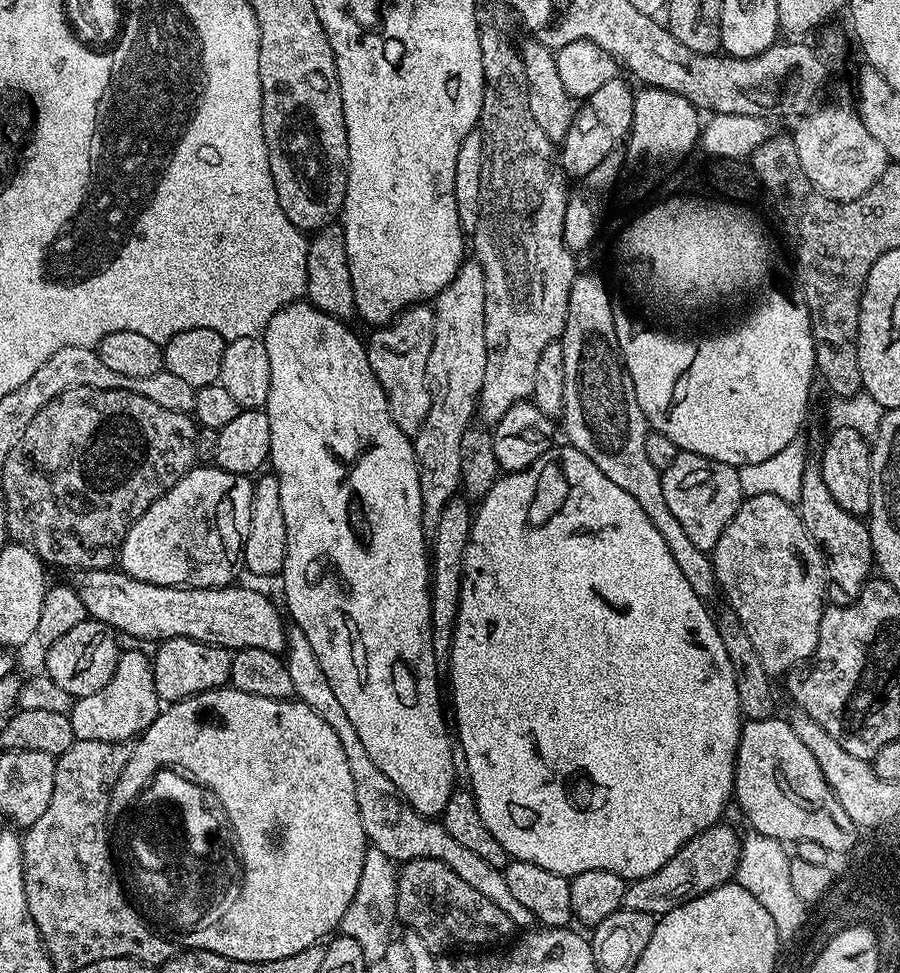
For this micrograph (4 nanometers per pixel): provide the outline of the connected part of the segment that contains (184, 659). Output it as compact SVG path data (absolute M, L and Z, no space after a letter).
M175 636L159 641L155 645L156 653L150 659L154 670L154 690L158 690L161 701L175 702L223 688L230 681L232 652L218 644L203 644L185 636Z

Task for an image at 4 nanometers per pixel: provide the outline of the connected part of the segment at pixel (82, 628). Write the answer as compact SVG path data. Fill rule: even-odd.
M91 618L78 622L70 634L62 634L58 642L47 645L43 671L54 682L54 686L62 686L62 690L66 690L70 697L94 694L110 682L117 668L119 653L116 639L115 631L107 624Z

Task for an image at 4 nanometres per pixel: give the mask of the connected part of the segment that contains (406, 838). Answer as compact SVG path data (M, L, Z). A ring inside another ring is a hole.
M335 695L324 696L324 700L320 700L320 704L311 704L310 708L324 722L329 723L334 734L338 736L342 750L346 753L350 772L353 775L359 817L362 818L363 832L371 847L381 850L387 857L397 862L407 862L422 857L440 860L450 866L458 878L464 879L474 890L485 895L496 906L501 907L506 914L509 914L515 927L526 930L535 925L534 914L522 905L522 902L517 901L515 895L511 893L511 889L508 889L501 869L490 866L488 862L478 857L478 854L471 853L466 846L459 845L454 838L450 837L450 834L446 833L443 823L420 816L407 806L401 807L402 802L398 797L396 787L390 782L390 778L387 778L386 774L370 761L370 754L366 752L354 726L351 725L350 718L346 718L346 710L343 709ZM398 806L402 810L396 815Z

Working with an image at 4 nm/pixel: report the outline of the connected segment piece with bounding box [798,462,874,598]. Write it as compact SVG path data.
M808 463L802 474L802 494L798 501L798 511L810 538L814 538L814 542L828 562L829 581L835 587L836 584L840 587L840 592L844 595L841 597L859 596L874 572L872 535L869 534L868 525L861 517L842 510L842 506L834 502L834 494L830 494L830 486L826 486L824 470L819 463Z

